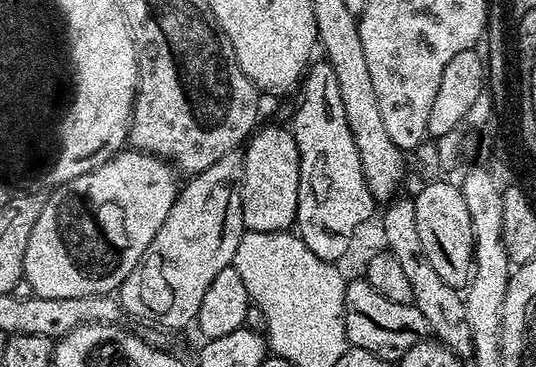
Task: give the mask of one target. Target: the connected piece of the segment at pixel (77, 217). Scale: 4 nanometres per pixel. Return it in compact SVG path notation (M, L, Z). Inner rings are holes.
M125 149L116 154L112 159L106 160L102 166L96 167L90 173L82 173L82 177L74 177L70 181L59 184L55 188L56 192L44 199L42 213L38 213L38 221L34 221L34 229L30 233L30 241L26 241L23 279L32 287L32 294L41 295L42 297L62 297L65 299L66 297L107 295L120 288L122 281L126 281L126 277L130 277L134 265L140 263L142 253L146 253L146 249L150 245L150 241L154 241L158 229L162 229L162 221L166 221L166 217L170 213L170 209L174 205L178 194L176 178L178 178L177 172L165 160L154 155L148 155L145 151Z

